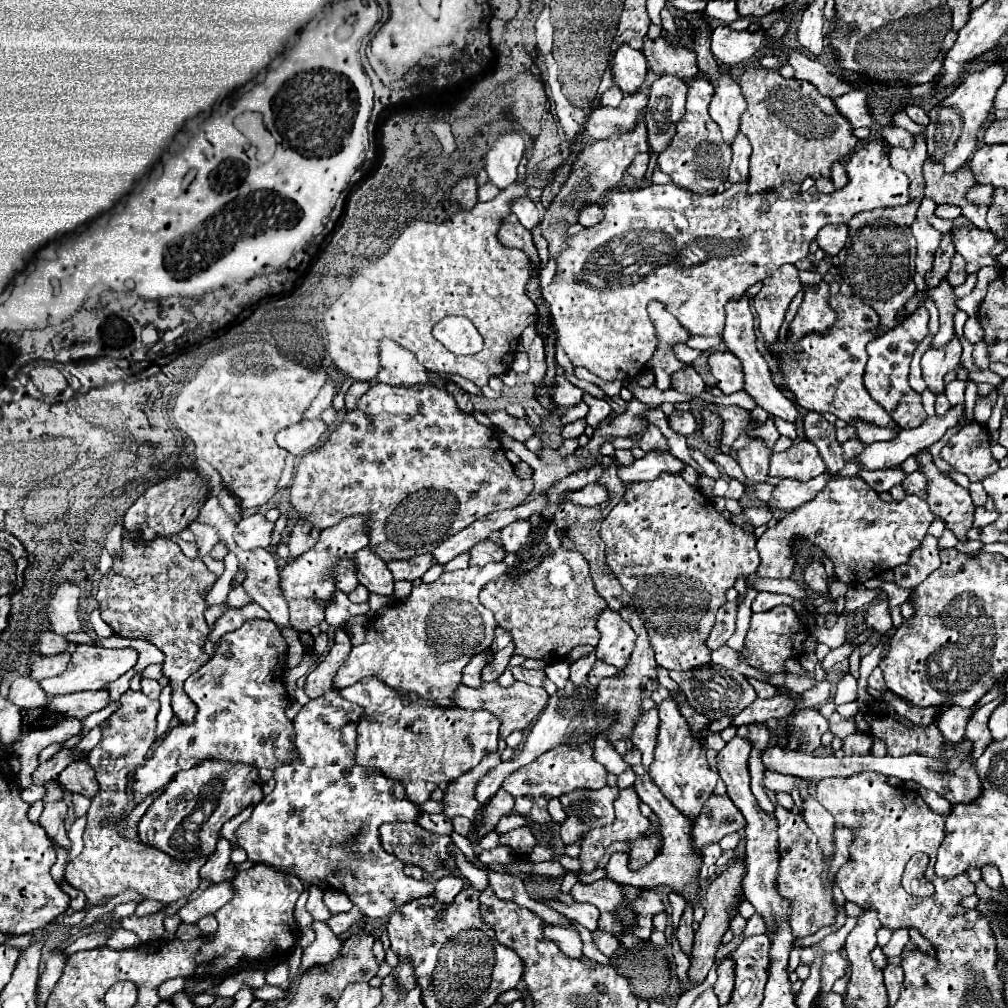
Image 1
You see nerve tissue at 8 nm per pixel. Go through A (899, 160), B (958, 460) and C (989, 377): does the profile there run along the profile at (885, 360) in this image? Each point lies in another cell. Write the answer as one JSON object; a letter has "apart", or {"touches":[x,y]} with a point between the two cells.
{"A":{"touches":[891,328]},"B":"apart","C":"apart"}

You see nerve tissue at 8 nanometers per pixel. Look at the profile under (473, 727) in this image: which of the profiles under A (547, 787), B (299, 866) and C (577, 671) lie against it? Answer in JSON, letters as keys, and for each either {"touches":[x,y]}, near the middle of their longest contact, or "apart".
{"A":"apart","B":{"touches":[356,747]},"C":"apart"}

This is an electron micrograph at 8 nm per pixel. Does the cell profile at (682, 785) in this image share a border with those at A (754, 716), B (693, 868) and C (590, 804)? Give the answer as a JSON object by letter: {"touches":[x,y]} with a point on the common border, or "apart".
{"A":"apart","B":{"touches":[669,801]},"C":"apart"}

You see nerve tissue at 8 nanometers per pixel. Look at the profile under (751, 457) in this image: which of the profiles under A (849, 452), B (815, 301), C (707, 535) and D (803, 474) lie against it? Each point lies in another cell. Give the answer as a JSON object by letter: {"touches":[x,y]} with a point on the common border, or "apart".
{"A":"apart","B":"apart","C":"apart","D":{"touches":[769,464]}}

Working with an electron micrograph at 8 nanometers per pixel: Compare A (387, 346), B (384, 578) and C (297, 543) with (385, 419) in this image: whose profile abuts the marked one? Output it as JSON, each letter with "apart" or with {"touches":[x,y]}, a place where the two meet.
{"A":{"touches":[402,384]},"B":{"touches":[377,555]},"C":{"touches":[305,519]}}

